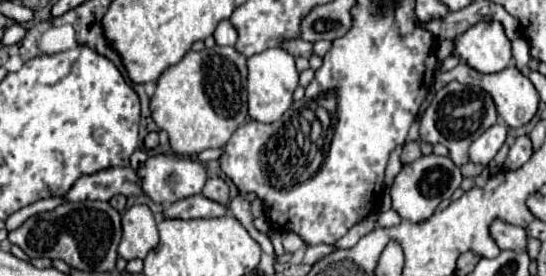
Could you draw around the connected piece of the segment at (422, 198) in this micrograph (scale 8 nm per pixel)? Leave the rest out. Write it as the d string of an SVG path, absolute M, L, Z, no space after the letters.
M420 156L416 162L402 168L402 172L396 176L390 196L392 196L392 210L400 214L400 218L410 220L414 224L426 222L438 208L438 204L444 198L450 198L454 190L460 186L462 174L460 168L446 156Z

